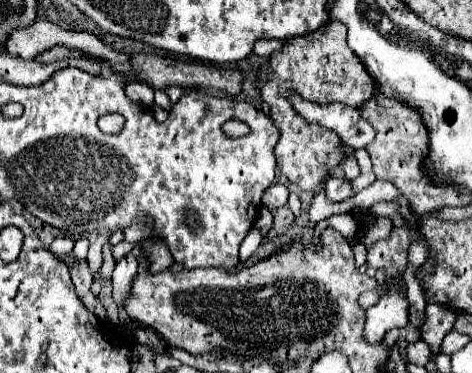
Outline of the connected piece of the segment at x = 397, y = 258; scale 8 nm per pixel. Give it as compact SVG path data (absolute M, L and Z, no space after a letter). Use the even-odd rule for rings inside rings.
M393 228L387 240L379 240L367 254L367 264L373 268L387 268L391 276L403 274L407 266L409 228Z

